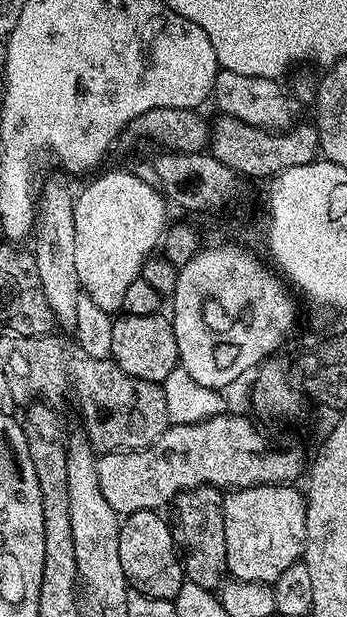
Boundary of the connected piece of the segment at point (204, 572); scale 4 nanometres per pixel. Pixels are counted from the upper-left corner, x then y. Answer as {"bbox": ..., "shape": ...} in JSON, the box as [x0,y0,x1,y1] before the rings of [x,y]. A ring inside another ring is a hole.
{"bbox":[170,486,227,592],"shape":[[[194,486],[181,491],[173,499],[175,515],[170,515],[171,535],[175,537],[175,545],[179,547],[183,559],[183,572],[188,583],[200,585],[212,592],[218,591],[227,574],[227,557],[225,556],[225,520],[223,519],[223,500],[225,494],[218,486]]]}

